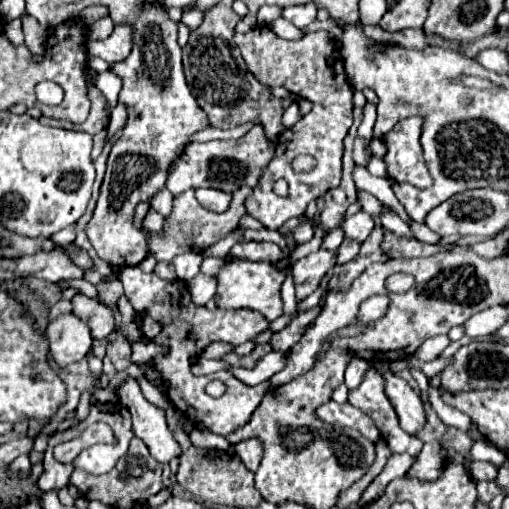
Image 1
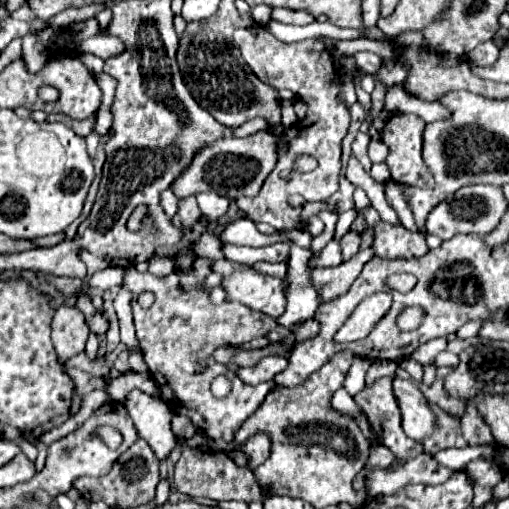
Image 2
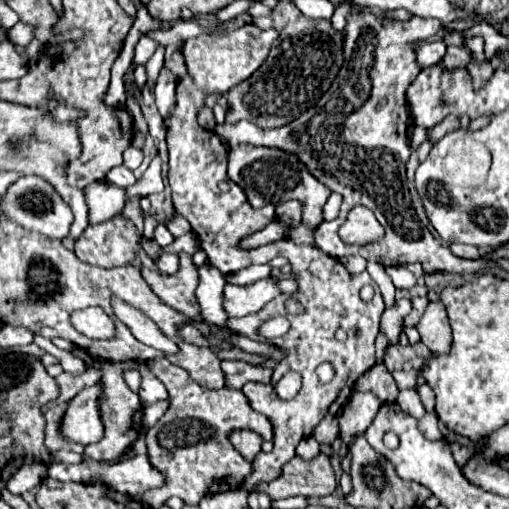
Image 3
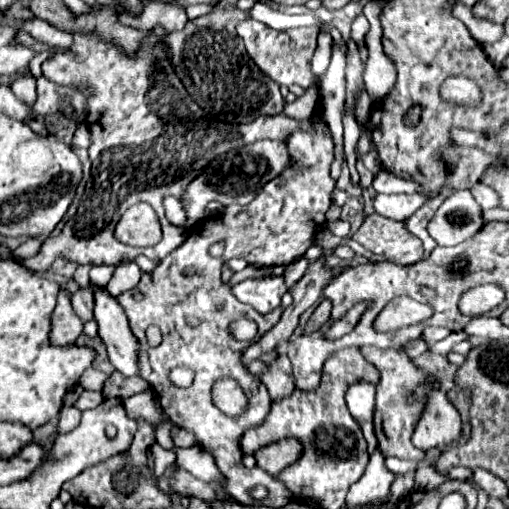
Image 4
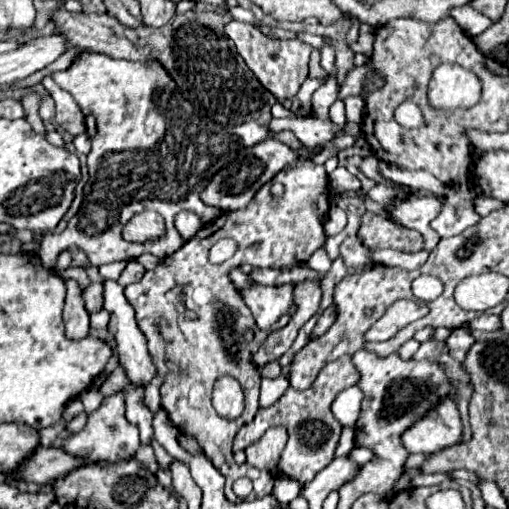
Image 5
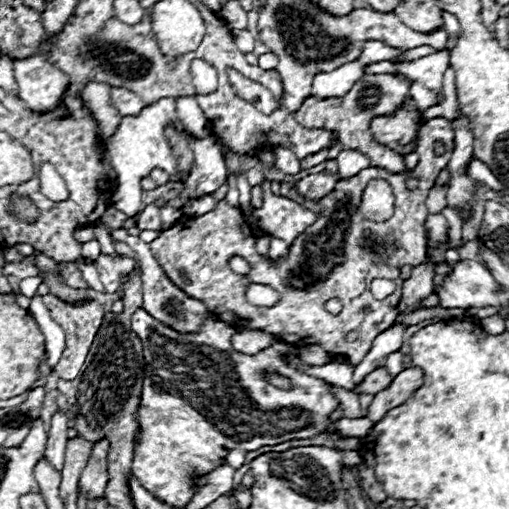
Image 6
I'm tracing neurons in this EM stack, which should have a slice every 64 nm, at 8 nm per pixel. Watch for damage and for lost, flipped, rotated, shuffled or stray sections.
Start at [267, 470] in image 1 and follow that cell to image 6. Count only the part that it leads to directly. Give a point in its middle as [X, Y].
[350, 114]

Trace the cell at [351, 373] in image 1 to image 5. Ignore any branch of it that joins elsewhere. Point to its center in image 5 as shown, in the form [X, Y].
[347, 403]

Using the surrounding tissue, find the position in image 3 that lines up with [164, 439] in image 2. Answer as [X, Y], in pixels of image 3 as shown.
[345, 441]

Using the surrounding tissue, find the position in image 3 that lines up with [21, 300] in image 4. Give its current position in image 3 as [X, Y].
[475, 303]

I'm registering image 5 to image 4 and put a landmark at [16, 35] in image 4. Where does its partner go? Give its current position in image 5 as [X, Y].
[24, 43]

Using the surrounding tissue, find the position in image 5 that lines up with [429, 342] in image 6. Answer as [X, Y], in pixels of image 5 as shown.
[97, 351]

